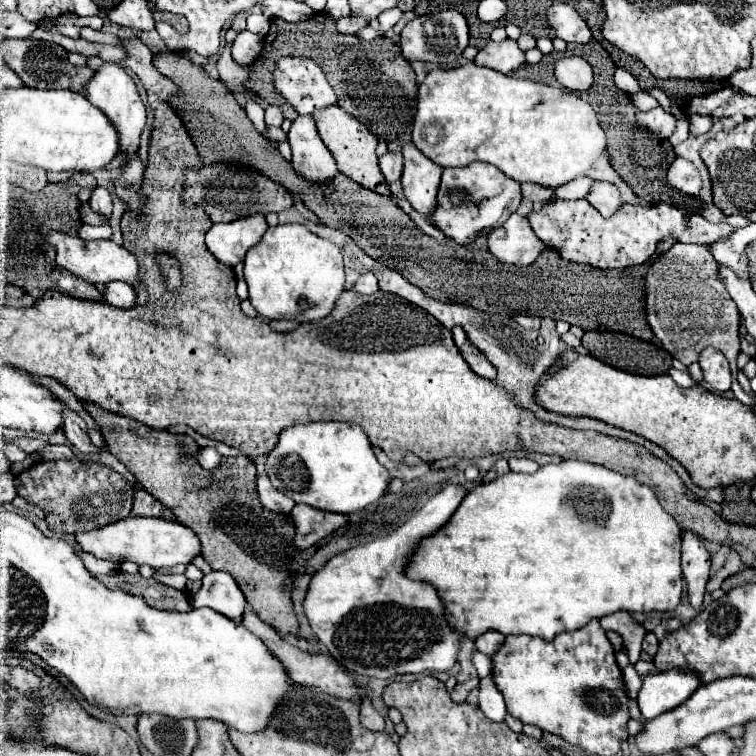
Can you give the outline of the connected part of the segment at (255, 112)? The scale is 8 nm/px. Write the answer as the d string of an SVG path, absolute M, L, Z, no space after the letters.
M251 99L251 101L247 103L245 111L247 111L249 119L253 121L255 129L257 129L257 131L261 131L261 133L263 133L263 137L269 137L269 135L267 135L267 125L265 125L265 121L263 121L263 107L261 107L261 105L257 105L257 103Z

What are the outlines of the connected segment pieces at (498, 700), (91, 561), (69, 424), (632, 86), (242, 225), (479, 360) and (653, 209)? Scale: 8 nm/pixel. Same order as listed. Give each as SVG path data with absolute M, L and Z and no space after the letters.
M491 675L483 677L481 683L479 683L479 709L491 719L491 721L497 721L501 723L507 715L507 709L505 709L505 701L503 701L503 695L499 693L499 689L495 687L495 681Z
M77 551L77 555L81 557L81 561L83 561L83 565L87 567L87 571L93 573L93 575L101 575L101 573L117 573L117 571L119 571L119 565L113 563L113 561L97 559L97 557L93 557L91 553L85 553L85 551Z
M65 411L65 427L63 433L67 435L67 439L71 441L71 445L75 445L81 453L91 455L91 453L99 453L101 449L95 447L87 435L87 423L75 413L75 411Z
M621 67L615 69L615 85L617 85L621 91L625 91L625 93L637 93L637 91L641 91L637 79L635 79L629 71L625 71L625 69L621 69Z
M257 213L229 223L215 223L207 231L205 243L221 263L235 267L245 259L245 253L259 243L259 237L263 237L265 231L265 215Z
M455 327L455 329L453 329L453 339L455 339L455 345L457 345L459 353L463 355L463 359L467 361L467 365L471 367L473 373L477 373L477 375L483 377L483 379L495 381L495 367L493 367L487 359L483 359L481 353L467 341L463 329Z
M553 199L541 211L529 217L531 229L543 243L561 253L561 257L575 263L589 263L597 269L623 269L645 263L653 253L657 243L663 237L673 235L679 243L699 243L711 245L721 237L727 237L735 227L725 223L709 223L701 215L685 217L681 209L671 207L667 203L641 207L641 205L621 205L615 217L601 217L595 209L585 201L563 201Z

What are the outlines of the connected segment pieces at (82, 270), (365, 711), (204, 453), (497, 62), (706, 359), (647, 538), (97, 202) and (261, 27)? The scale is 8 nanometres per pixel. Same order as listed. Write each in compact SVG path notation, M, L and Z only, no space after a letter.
M49 233L47 243L57 249L57 265L71 271L75 277L81 277L87 283L93 285L105 285L109 281L125 281L129 285L137 285L137 261L131 257L131 253L107 239L101 241L83 241L79 237L69 237L65 233Z
M365 699L365 703L361 705L361 725L363 725L365 729L373 731L373 733L385 729L385 721L383 721L383 717L373 709L373 705L371 705L369 699Z
M211 447L201 449L201 451L197 453L197 463L199 463L203 469L213 469L213 467L219 465L219 461L221 461L221 455L219 455L215 449L211 449Z
M505 39L501 43L489 41L475 57L477 65L501 71L501 73L511 73L519 65L525 63L525 53L517 47L517 41Z
M707 347L699 355L699 365L703 371L703 379L717 391L731 389L731 371L729 363L721 351Z
M565 459L559 463L547 463L539 467L533 475L525 473L507 473L489 483L481 483L467 493L461 501L457 513L433 535L417 543L411 559L407 561L407 577L415 581L425 581L435 585L439 599L445 605L445 619L461 637L477 639L487 631L499 631L503 635L539 635L545 641L551 641L561 631L571 631L587 625L591 619L601 619L617 611L633 613L651 613L651 611L671 611L679 605L683 577L681 577L681 535L677 521L659 505L651 487L625 477L611 469L593 463L581 463L575 459Z
M95 187L93 195L89 199L89 205L91 205L91 209L97 215L109 219L111 217L111 211L113 211L113 197L111 197L111 193L105 187Z
M261 13L247 15L247 31L265 37L267 31L269 31L269 19L265 15L261 15Z

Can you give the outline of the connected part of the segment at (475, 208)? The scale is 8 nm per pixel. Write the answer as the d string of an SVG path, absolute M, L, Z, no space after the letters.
M471 163L467 167L443 169L437 205L429 219L435 227L439 227L447 237L457 241L459 245L469 245L481 233L497 229L503 225L511 213L517 211L521 203L521 187L517 181L503 175L491 163Z

